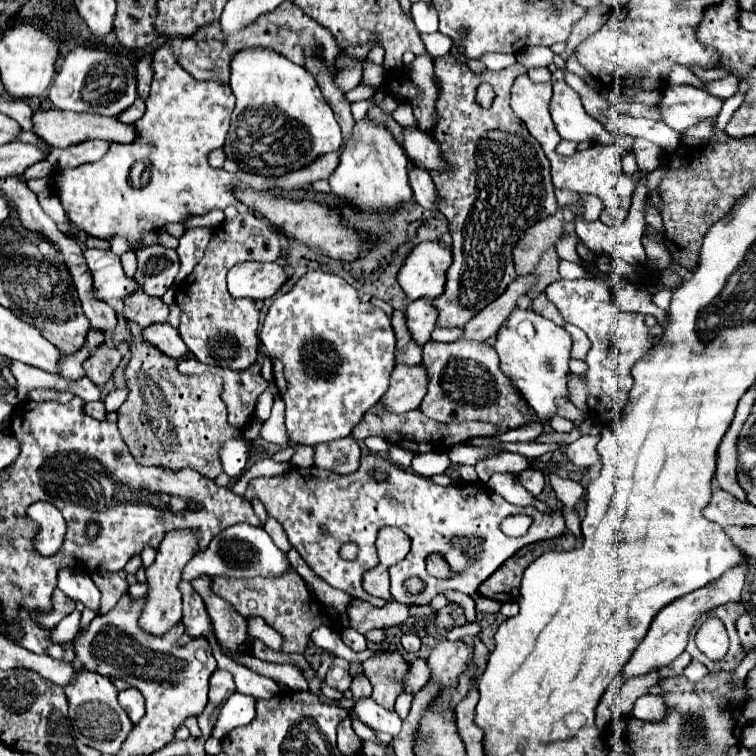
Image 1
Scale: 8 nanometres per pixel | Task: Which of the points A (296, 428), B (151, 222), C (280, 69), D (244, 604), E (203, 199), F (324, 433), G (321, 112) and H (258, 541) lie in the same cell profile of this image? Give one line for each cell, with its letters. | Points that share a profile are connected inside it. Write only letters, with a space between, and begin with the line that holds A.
A F
B E
C G
D
H

